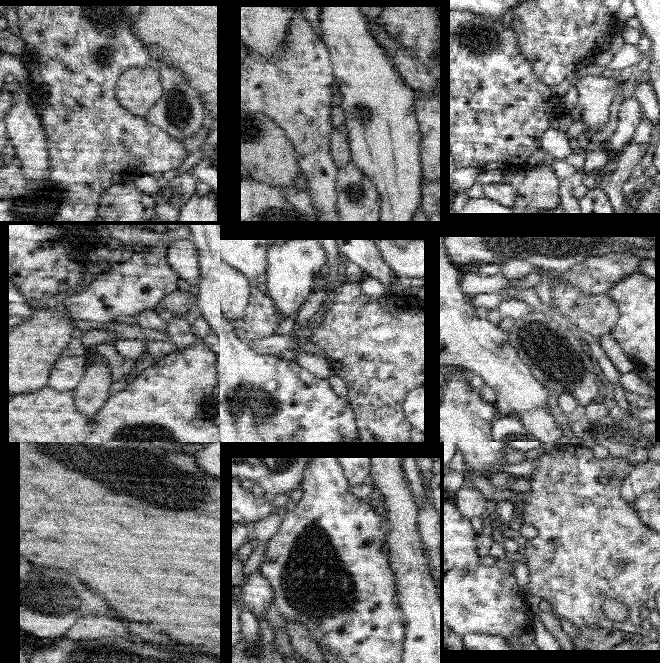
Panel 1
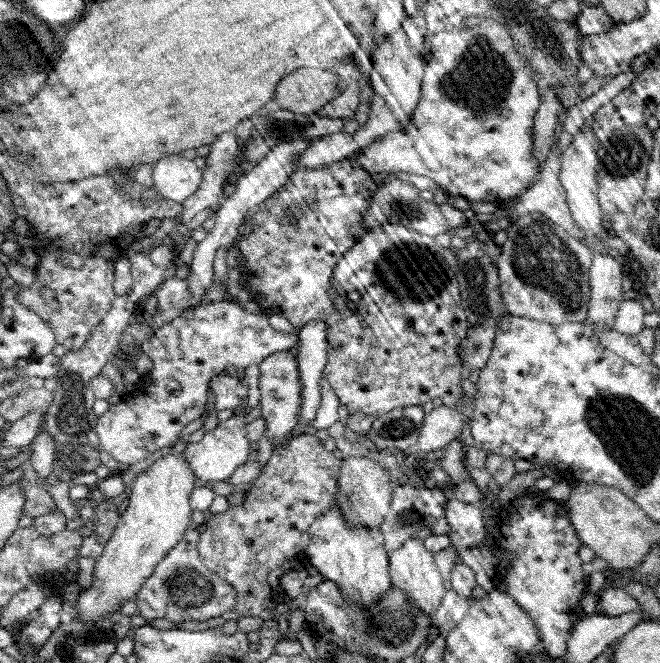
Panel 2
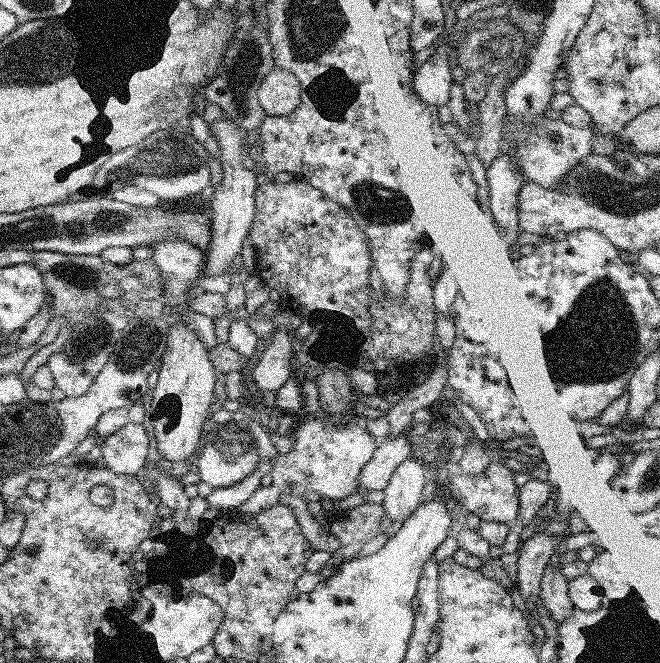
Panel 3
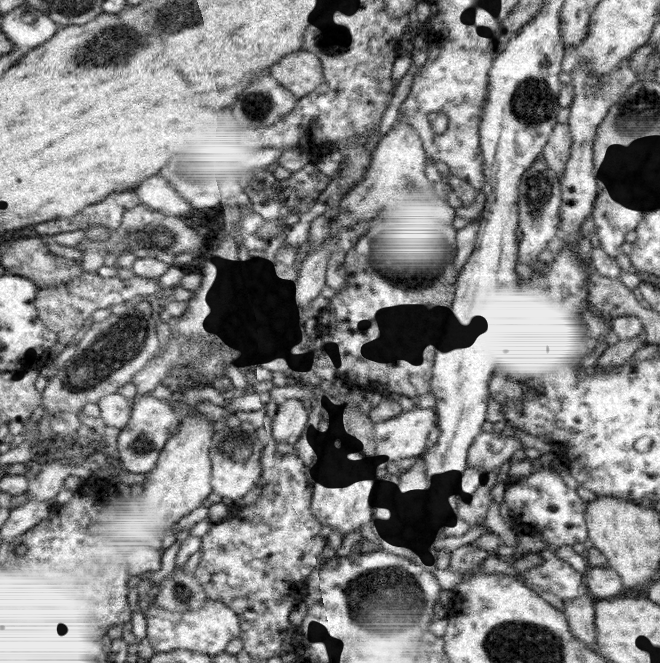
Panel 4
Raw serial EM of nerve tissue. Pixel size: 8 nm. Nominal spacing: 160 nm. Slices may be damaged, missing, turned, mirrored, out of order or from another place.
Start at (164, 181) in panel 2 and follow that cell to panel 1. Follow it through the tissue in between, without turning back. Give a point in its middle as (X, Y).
(91, 626)

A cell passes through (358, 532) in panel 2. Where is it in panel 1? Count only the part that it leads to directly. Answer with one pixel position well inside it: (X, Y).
(292, 266)

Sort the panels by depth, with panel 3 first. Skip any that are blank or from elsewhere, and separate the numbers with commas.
3, 1, 4, 2

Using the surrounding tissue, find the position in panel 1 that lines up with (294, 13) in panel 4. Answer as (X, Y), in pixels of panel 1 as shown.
(139, 32)

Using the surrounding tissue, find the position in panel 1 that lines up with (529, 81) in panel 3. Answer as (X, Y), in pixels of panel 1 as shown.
(381, 94)

